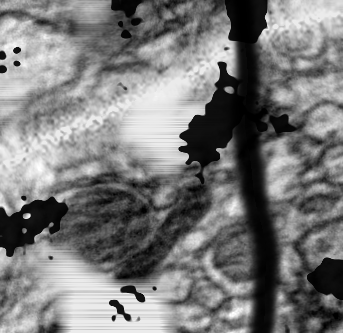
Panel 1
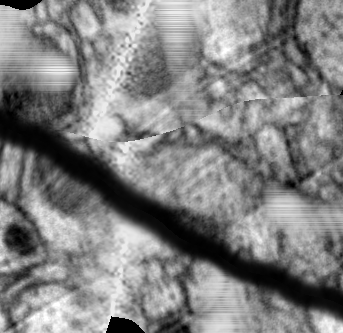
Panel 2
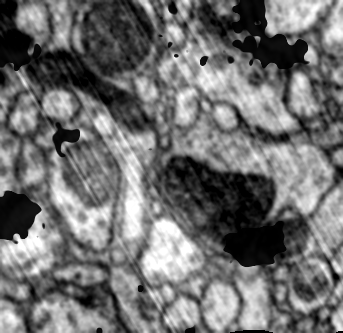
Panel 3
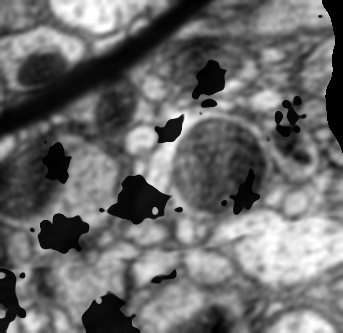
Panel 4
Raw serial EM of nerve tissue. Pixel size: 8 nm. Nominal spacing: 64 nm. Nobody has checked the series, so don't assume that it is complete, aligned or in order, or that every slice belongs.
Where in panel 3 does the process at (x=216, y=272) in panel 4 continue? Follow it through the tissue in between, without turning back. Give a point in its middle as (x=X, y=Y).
(x=341, y=76)

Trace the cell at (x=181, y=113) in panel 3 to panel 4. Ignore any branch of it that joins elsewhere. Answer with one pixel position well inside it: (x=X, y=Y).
(x=142, y=139)

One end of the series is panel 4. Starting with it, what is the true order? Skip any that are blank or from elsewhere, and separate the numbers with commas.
4, 2, 1, 3

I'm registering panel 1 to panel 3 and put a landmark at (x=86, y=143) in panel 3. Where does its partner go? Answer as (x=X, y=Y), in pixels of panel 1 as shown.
(x=217, y=256)

